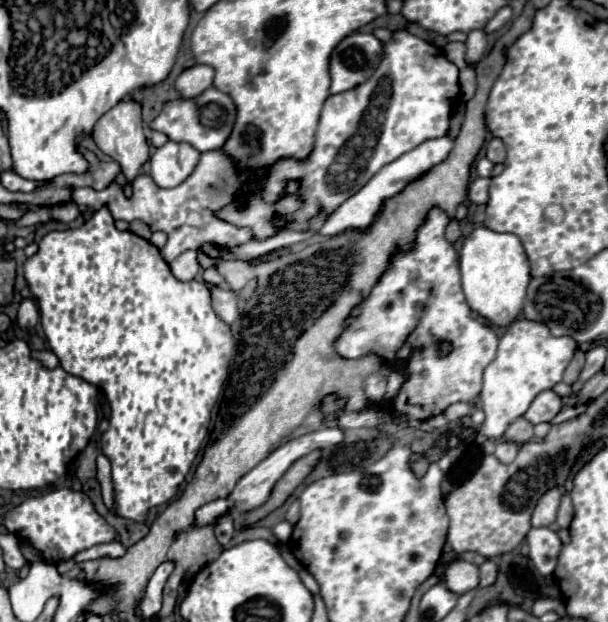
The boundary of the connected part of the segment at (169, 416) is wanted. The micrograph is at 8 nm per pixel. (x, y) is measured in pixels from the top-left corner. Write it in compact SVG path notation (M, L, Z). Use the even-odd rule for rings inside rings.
M108 208L94 212L94 216L84 226L80 226L76 230L56 230L56 232L46 234L38 246L40 246L40 250L32 258L28 258L28 262L24 266L24 276L30 284L32 294L38 298L46 340L48 340L52 352L60 358L60 366L68 374L84 378L86 382L92 382L94 386L100 386L102 392L106 394L112 414L110 414L110 430L104 432L104 436L102 436L102 454L112 464L112 484L114 484L114 494L116 494L116 502L118 502L118 514L122 518L128 518L134 522L144 522L146 514L152 506L160 506L176 496L178 486L184 482L188 470L192 468L192 464L198 456L200 444L209 434L211 413L217 403L218 394L222 392L226 378L229 378L230 369L237 353L237 342L230 332L230 326L214 314L208 286L204 282L196 282L196 280L190 280L190 282L176 280L170 272L170 266L160 256L160 250L156 246L152 246L148 240L140 238L134 232L116 230L114 218L110 216Z

